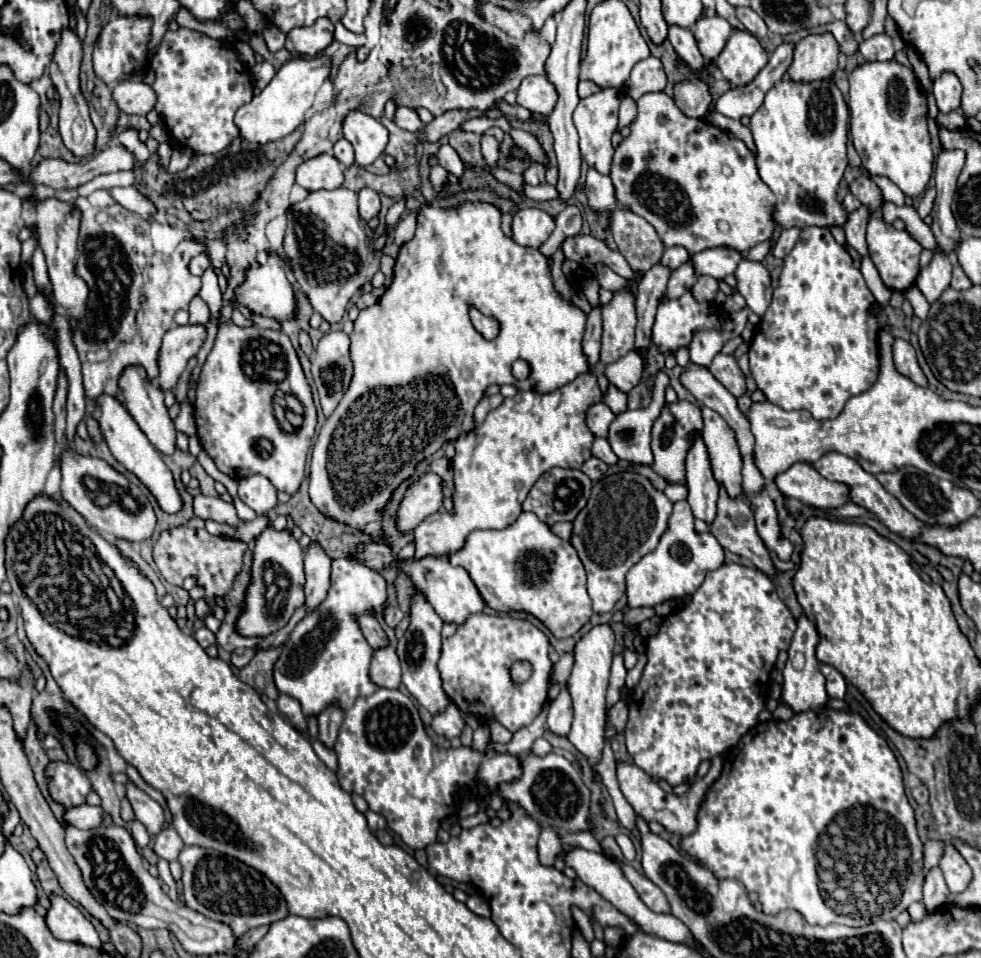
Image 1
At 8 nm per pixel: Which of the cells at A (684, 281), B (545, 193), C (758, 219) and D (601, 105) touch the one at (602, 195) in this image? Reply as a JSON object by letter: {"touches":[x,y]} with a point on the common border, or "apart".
{"A":"apart","B":"apart","C":{"touches":[614,190]},"D":{"touches":[598,171]}}

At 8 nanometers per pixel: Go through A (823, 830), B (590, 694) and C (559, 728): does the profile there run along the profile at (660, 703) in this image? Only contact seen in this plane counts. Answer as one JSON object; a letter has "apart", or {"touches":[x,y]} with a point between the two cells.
{"A":{"touches":[740,739]},"B":"apart","C":"apart"}

